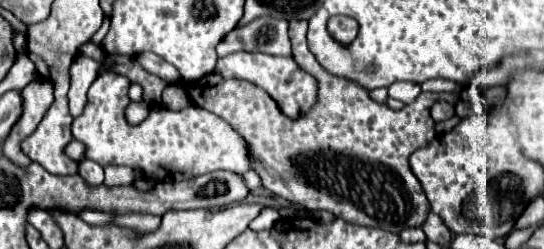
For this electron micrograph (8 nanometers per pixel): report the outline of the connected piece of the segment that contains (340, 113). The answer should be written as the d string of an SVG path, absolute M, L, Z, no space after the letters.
M291 20L289 22L289 38L291 38L291 56L297 66L317 80L317 104L309 110L309 114L301 118L289 118L281 112L281 108L267 96L264 90L245 80L231 80L215 76L215 72L183 84L189 100L213 112L215 116L223 118L237 130L247 146L249 146L249 160L251 170L261 176L263 188L269 192L283 196L285 200L299 204L307 210L327 210L337 218L349 220L351 224L383 228L389 232L401 232L405 226L421 226L429 214L429 200L421 188L421 182L413 176L409 168L409 156L429 144L435 138L435 122L429 114L431 106L439 100L455 104L457 96L447 92L423 92L413 104L403 106L401 112L387 108L385 104L377 104L369 98L369 92L349 80L337 78L327 74L315 56L307 48L307 22L305 20Z

